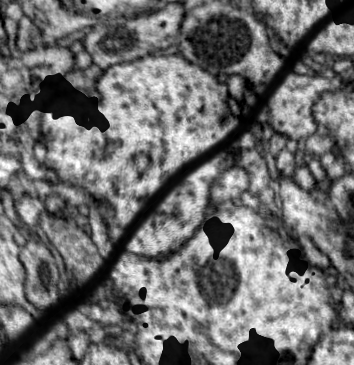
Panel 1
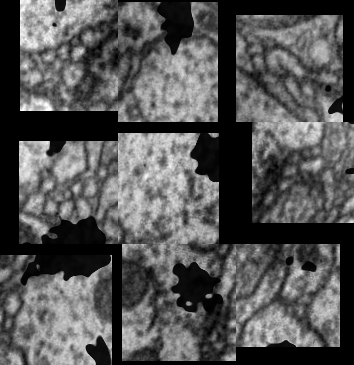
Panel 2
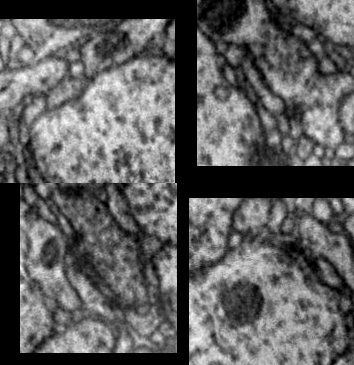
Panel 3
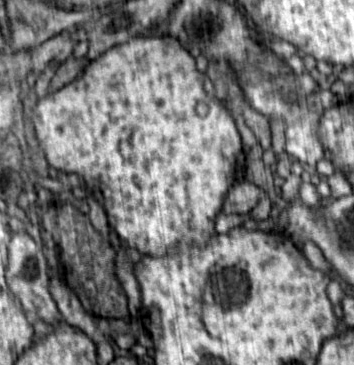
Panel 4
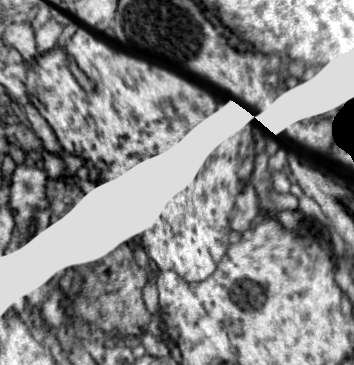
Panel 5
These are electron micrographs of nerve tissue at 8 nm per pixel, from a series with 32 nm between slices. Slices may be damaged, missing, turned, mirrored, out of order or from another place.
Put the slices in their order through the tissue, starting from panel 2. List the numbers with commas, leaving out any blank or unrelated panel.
2, 4, 3, 1, 5

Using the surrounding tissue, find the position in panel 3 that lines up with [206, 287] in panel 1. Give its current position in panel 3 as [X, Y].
[233, 309]

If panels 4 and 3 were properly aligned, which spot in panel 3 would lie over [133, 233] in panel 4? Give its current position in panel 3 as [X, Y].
[153, 221]

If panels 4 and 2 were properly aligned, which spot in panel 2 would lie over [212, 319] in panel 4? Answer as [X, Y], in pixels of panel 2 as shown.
[145, 315]

